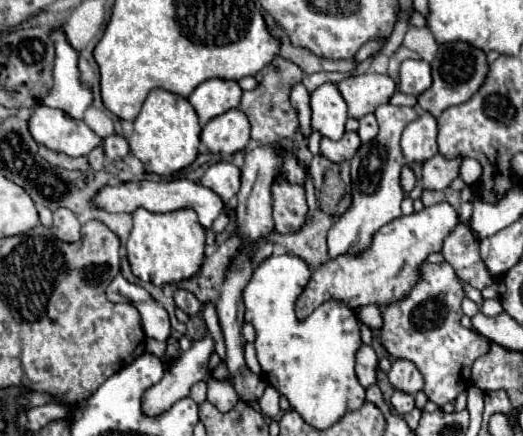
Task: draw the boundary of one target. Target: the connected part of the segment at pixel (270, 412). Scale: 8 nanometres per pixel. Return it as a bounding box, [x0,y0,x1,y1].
[259,387,279,417]

